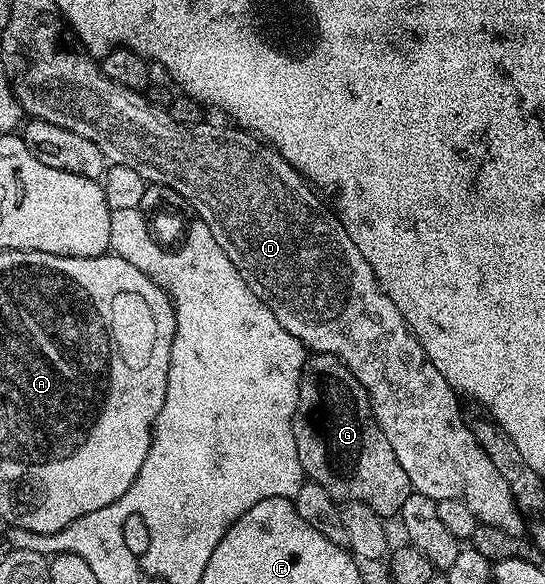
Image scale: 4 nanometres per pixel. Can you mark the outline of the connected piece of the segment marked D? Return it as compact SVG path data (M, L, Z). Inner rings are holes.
M38 42L38 54L34 54L34 66L30 68L26 66L26 70L22 70L22 74L18 74L17 90L18 94L21 94L22 102L26 103L27 115L31 119L39 118L48 124L60 124L60 128L68 128L70 132L77 132L80 136L85 136L88 140L92 140L92 144L96 144L96 148L100 148L100 152L104 152L107 163L124 168L136 168L136 172L140 172L140 176L147 184L176 188L176 192L180 192L180 196L184 196L187 207L198 213L195 215L201 222L208 224L208 228L212 232L216 244L220 244L224 256L228 256L228 260L232 260L232 264L236 264L238 275L246 281L246 287L252 288L254 297L259 298L262 305L269 308L270 314L276 316L278 323L292 336L296 336L296 340L300 340L307 351L319 354L337 354L339 360L350 369L352 376L356 376L356 380L360 380L362 387L370 394L370 407L374 413L374 419L378 421L378 427L382 429L382 434L388 440L388 444L392 444L392 452L396 452L396 460L400 460L400 468L404 468L404 472L408 472L410 485L417 493L433 498L437 503L443 502L446 498L459 498L461 502L468 504L468 508L472 508L479 523L494 525L511 536L520 537L527 533L527 519L518 509L518 505L514 503L512 488L508 488L508 480L504 480L504 476L500 476L500 471L496 469L496 464L492 464L492 460L488 460L488 452L484 452L484 448L480 448L476 436L472 436L467 419L461 418L462 410L458 407L460 398L454 387L448 384L448 380L438 371L436 364L432 364L432 360L418 342L418 337L410 331L410 326L404 320L400 308L396 304L392 304L389 293L383 290L378 283L378 278L372 272L368 260L364 260L364 256L360 256L360 248L356 248L356 244L352 244L352 236L348 236L348 232L337 214L315 193L310 183L292 168L292 164L288 164L281 158L273 146L241 128L231 128L229 125L226 127L209 126L209 124L201 126L180 124L176 120L172 120L169 109L152 105L147 100L145 93L129 90L108 80L108 76L102 74L99 63L95 59L84 60L67 54L52 56L48 42Z

